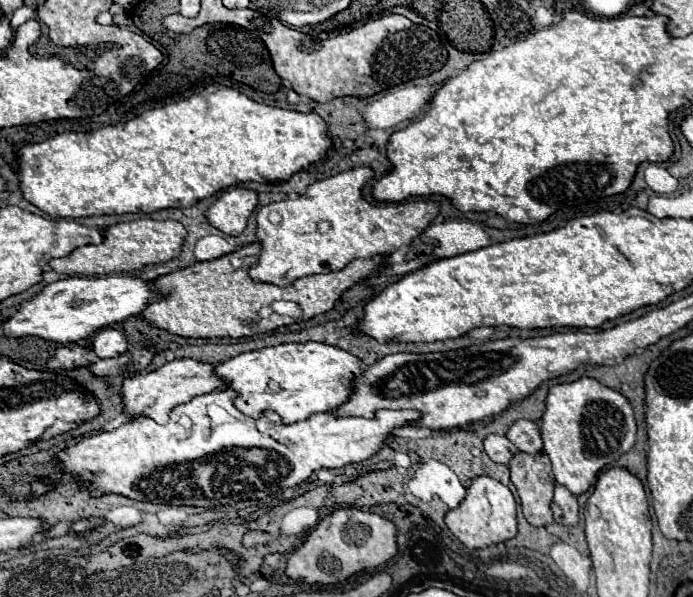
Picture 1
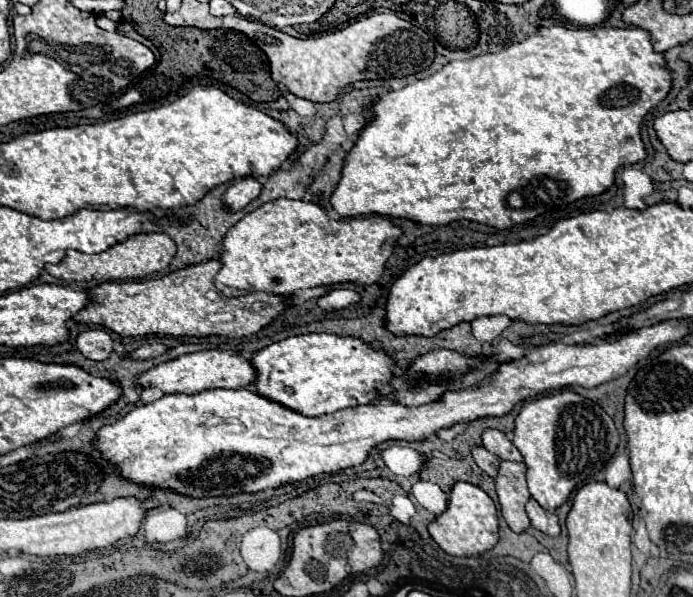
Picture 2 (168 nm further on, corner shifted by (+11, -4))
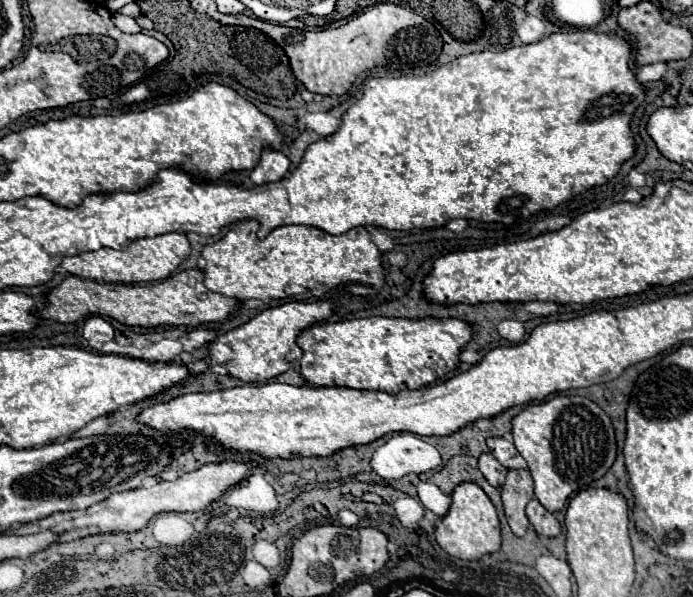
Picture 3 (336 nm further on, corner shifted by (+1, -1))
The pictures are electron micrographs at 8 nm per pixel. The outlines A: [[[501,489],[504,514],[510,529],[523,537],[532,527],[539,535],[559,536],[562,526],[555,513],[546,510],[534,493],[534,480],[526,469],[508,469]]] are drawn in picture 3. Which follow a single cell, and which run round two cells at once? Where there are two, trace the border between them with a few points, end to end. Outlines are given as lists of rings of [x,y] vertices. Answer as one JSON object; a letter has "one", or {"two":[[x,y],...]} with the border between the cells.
{"A":{"two":[[534,496],[526,504],[524,510],[532,526]]}}

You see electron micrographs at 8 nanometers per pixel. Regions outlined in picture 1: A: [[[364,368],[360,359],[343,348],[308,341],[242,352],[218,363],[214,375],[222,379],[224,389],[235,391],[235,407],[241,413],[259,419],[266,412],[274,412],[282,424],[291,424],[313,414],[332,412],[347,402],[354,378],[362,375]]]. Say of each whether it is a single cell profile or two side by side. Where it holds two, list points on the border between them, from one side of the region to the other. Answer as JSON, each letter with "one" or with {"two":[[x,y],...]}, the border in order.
{"A":"one"}

